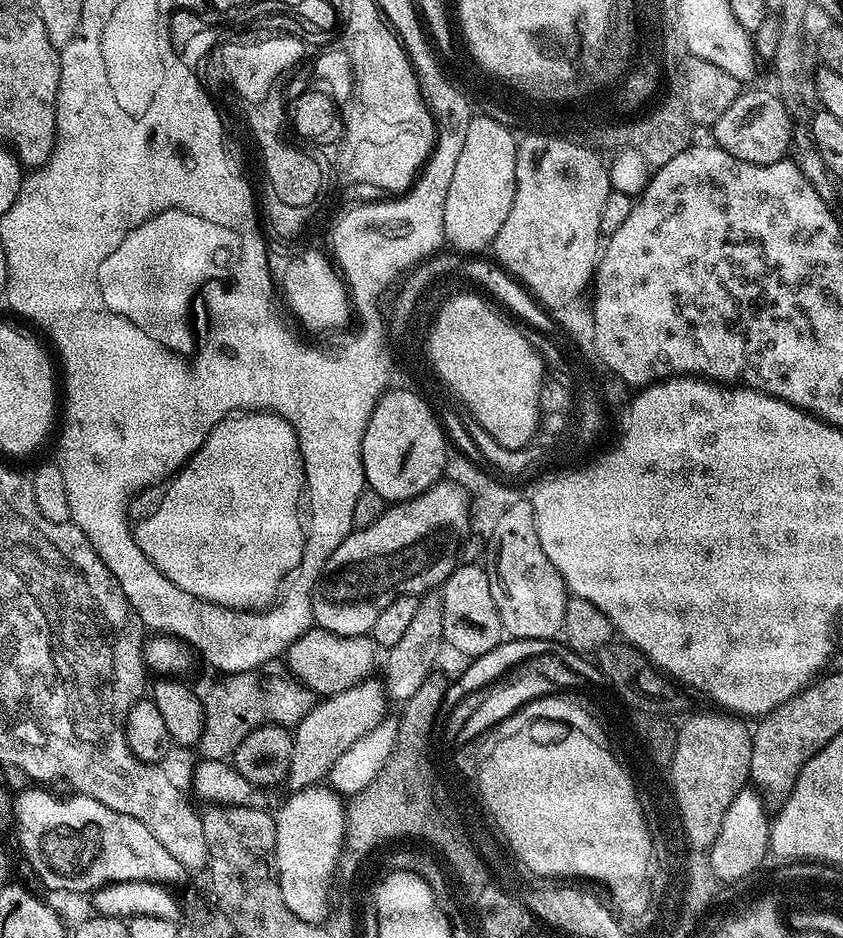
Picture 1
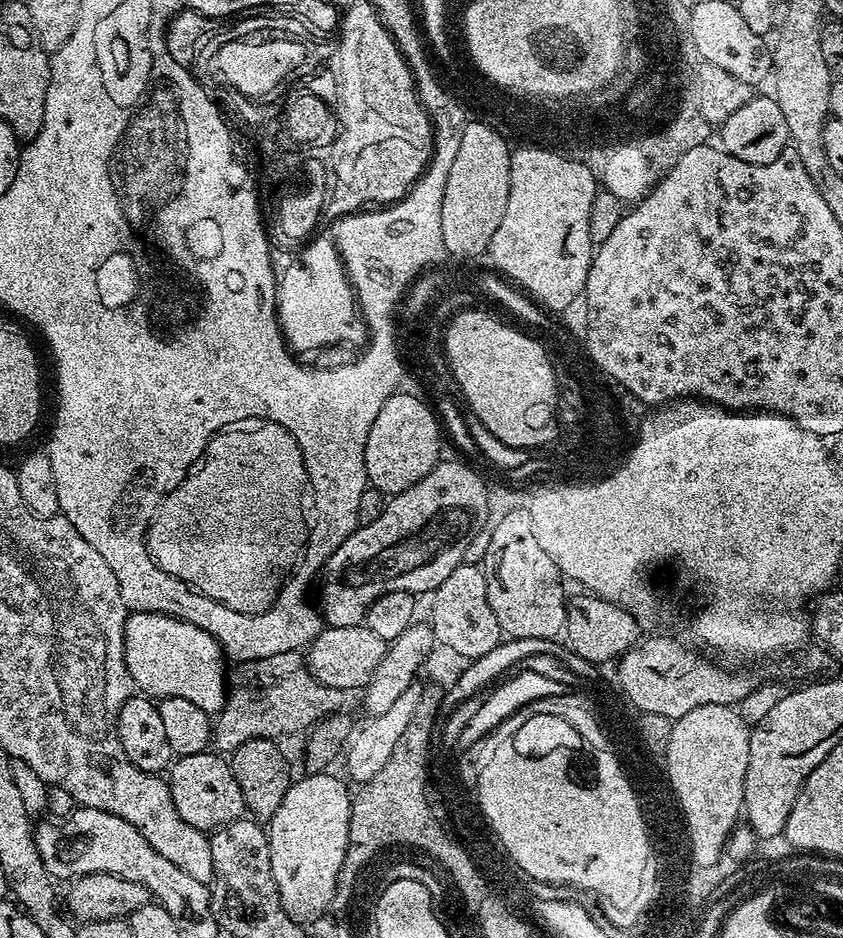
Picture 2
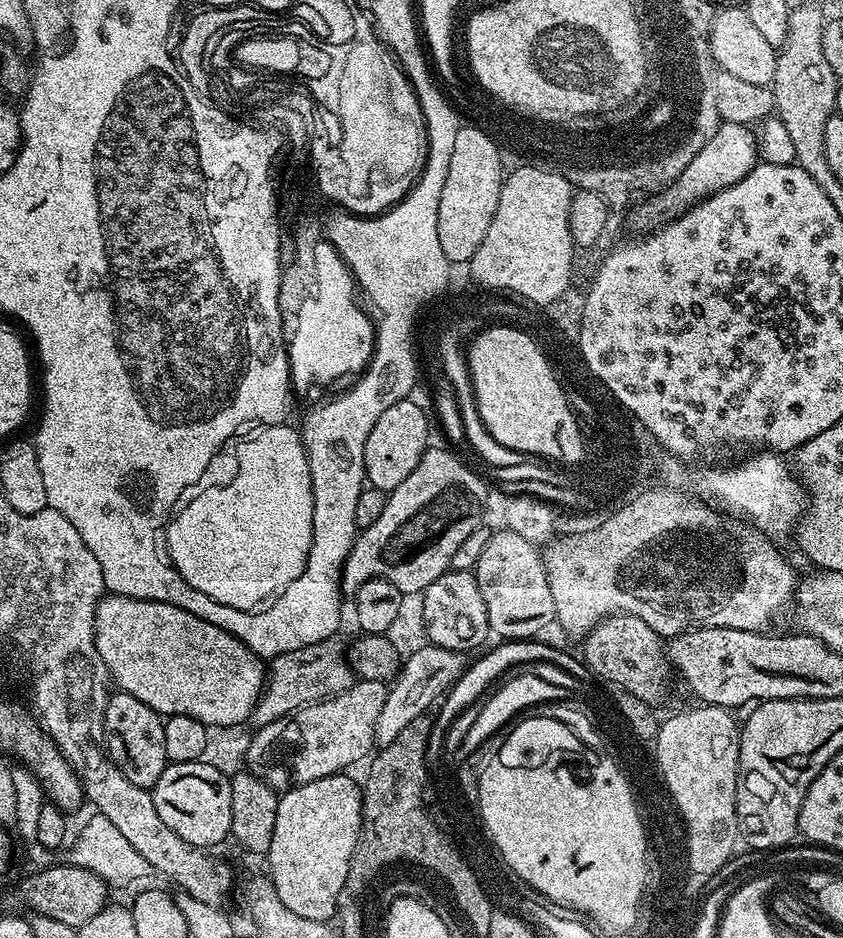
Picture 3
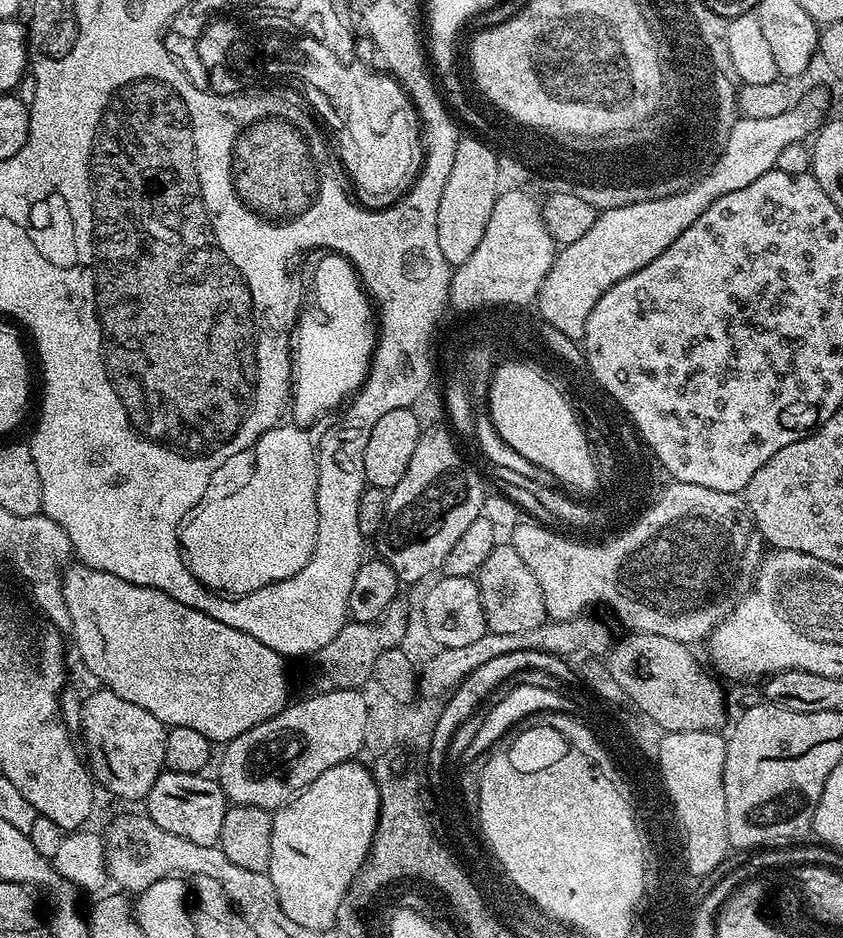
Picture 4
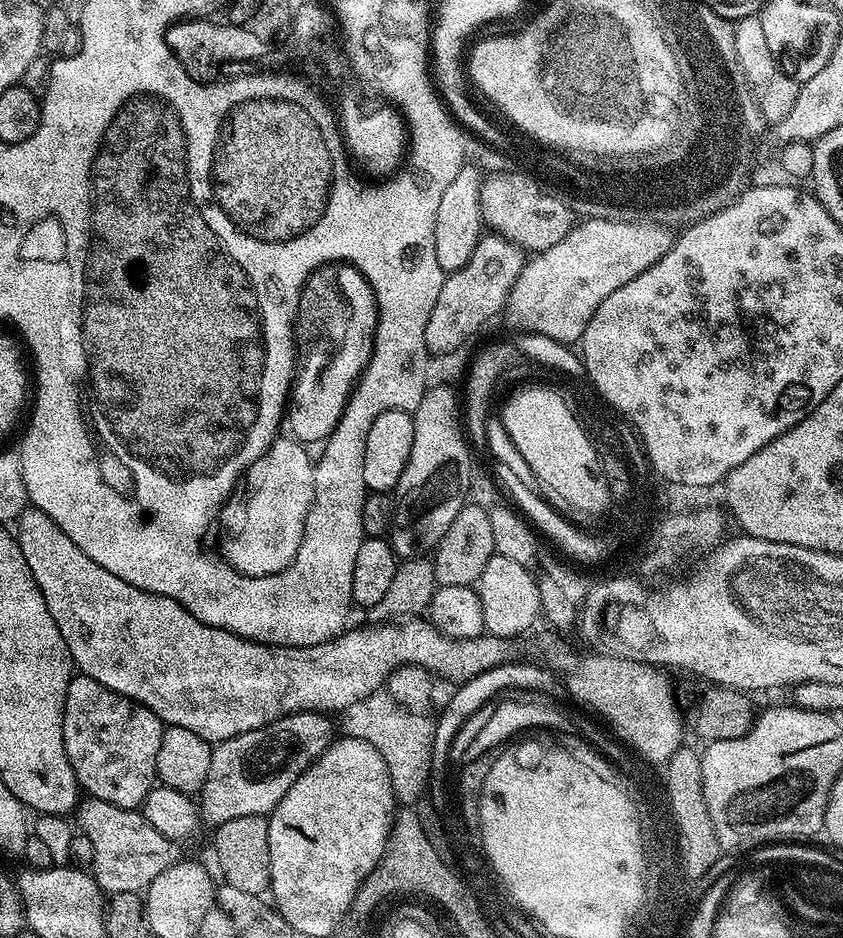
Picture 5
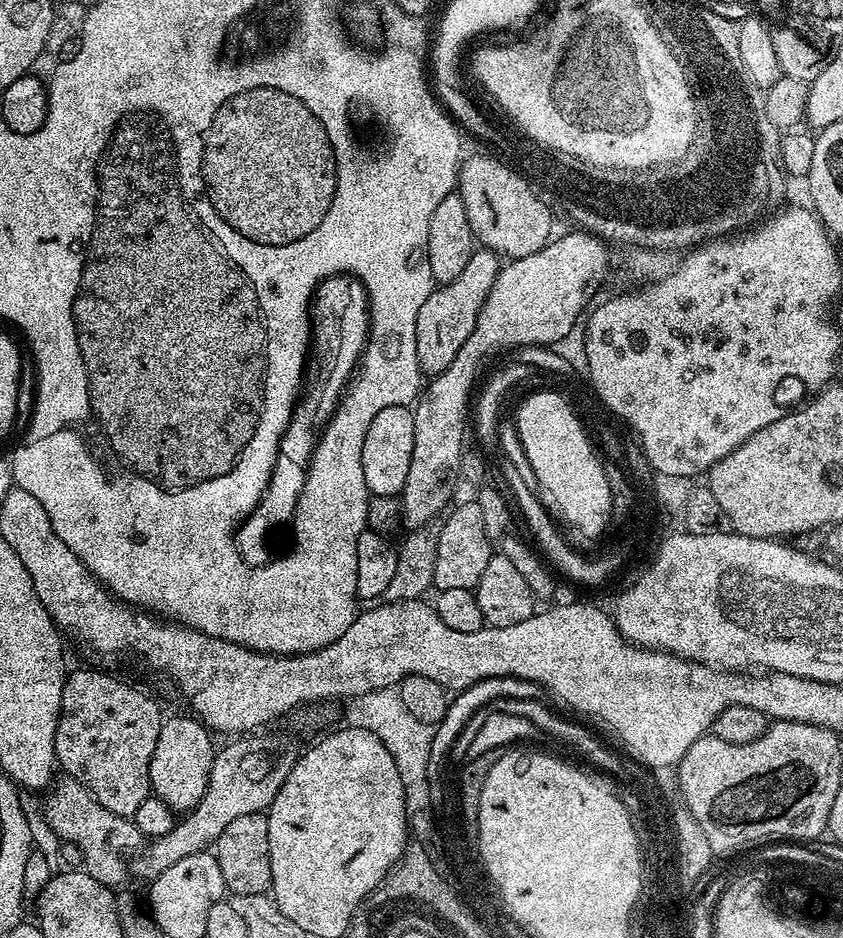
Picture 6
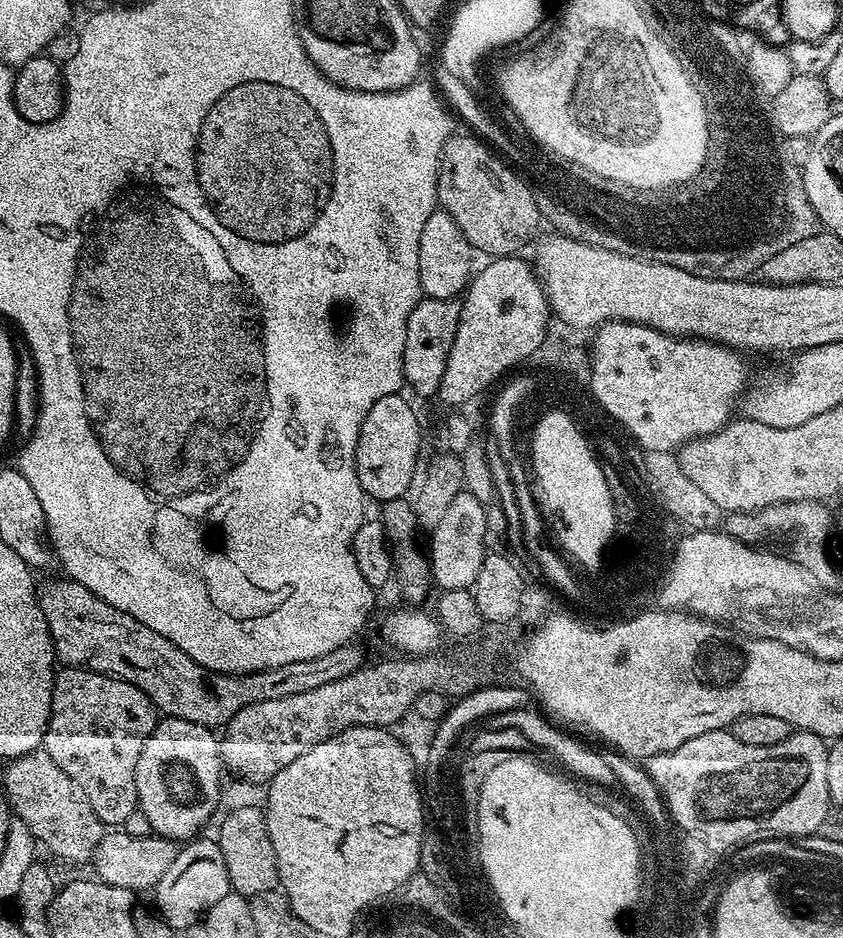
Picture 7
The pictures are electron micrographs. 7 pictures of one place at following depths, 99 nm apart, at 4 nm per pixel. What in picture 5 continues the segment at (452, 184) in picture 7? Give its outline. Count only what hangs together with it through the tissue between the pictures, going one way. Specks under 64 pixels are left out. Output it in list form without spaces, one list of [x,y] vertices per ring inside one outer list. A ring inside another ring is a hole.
[[[504,170],[504,173],[500,176],[500,184],[488,185],[487,183],[482,192],[482,206],[485,225],[489,229],[492,229],[497,235],[513,240],[520,248],[532,254],[550,250],[550,246],[558,246],[558,242],[562,242],[566,238],[566,234],[574,226],[572,209],[561,202],[556,195],[538,190],[535,179],[525,175],[524,172]]]

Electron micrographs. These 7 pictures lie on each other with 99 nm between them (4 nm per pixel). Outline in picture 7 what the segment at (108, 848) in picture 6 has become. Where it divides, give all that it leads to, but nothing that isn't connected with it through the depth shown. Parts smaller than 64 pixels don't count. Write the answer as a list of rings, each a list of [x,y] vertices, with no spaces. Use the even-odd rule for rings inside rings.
[[[37,750],[17,756],[5,763],[4,792],[9,809],[15,819],[26,822],[41,845],[44,844],[60,860],[69,860],[72,864],[84,864],[93,859],[96,848],[106,835],[106,825],[94,814],[94,806],[86,802],[86,794],[78,790],[78,782],[50,758],[50,754]]]

